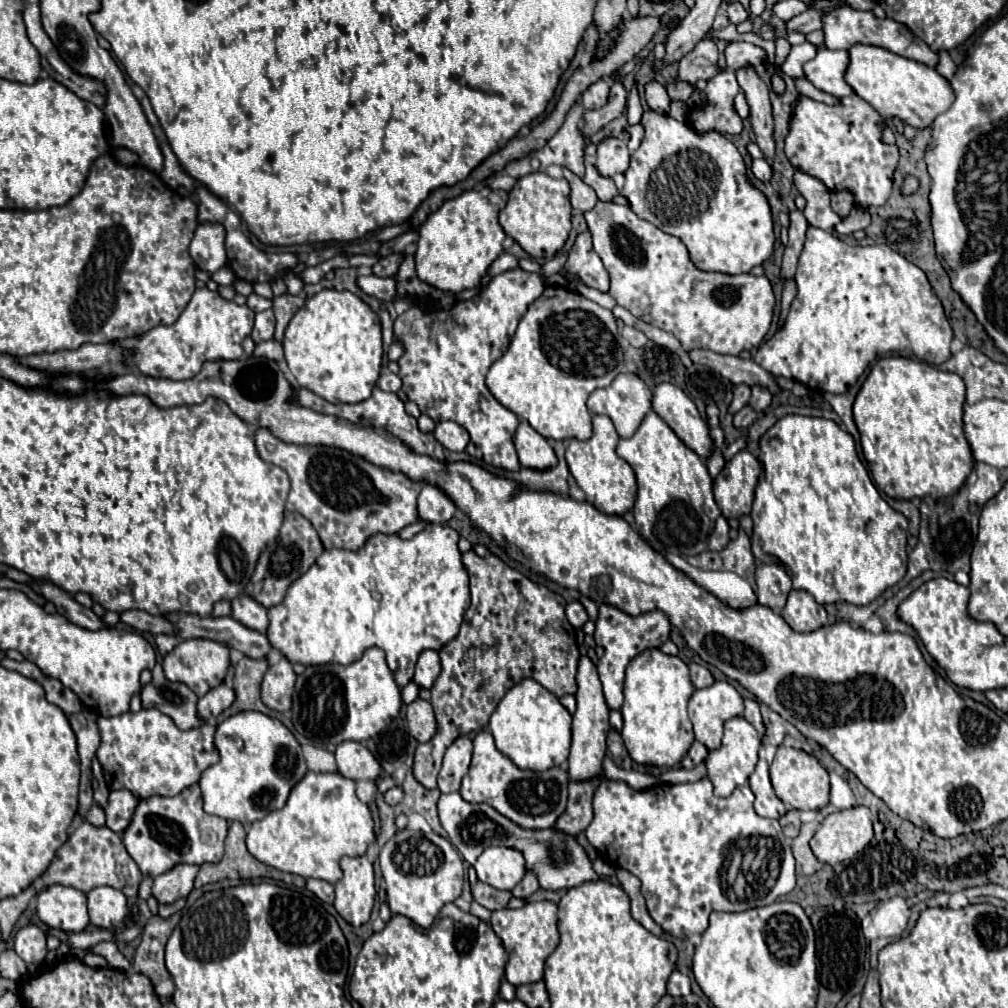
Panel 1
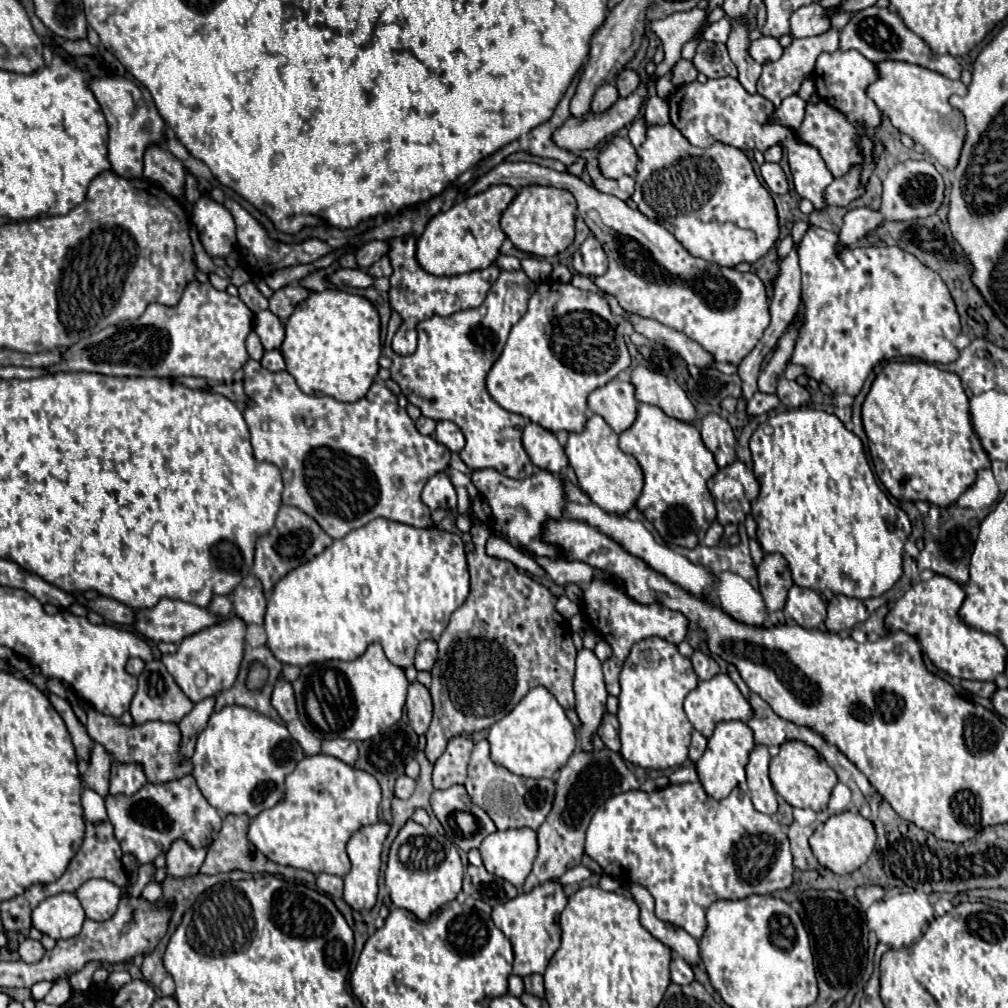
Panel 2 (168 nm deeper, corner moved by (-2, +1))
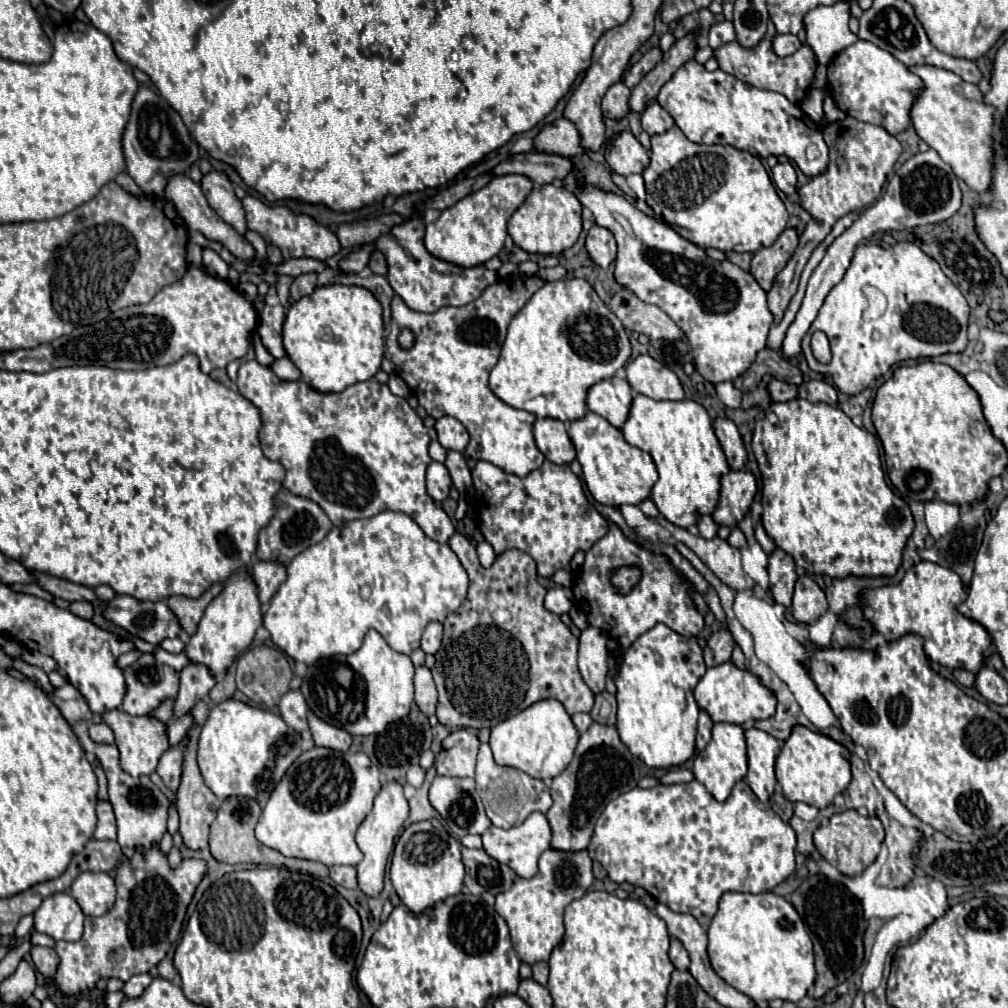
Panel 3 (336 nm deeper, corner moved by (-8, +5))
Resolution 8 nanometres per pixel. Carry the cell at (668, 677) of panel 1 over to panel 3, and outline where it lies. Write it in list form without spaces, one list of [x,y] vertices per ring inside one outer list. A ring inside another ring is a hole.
[[[664,623],[640,635],[624,653],[616,677],[616,729],[628,751],[648,767],[678,767],[692,757],[700,713],[692,691],[704,673],[706,665],[698,643],[674,633]]]

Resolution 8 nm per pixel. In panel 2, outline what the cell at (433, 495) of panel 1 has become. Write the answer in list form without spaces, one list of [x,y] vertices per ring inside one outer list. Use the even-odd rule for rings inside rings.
[[[436,473],[434,477],[428,479],[424,491],[422,491],[422,501],[432,509],[456,509],[456,491],[454,485],[450,483],[446,473]]]

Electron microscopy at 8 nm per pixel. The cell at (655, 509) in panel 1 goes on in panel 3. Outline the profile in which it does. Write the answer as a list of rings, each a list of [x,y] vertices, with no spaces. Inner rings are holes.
[[[636,395],[622,433],[630,445],[650,453],[656,463],[660,479],[652,487],[652,501],[662,517],[686,529],[696,525],[702,515],[714,513],[714,507],[718,507],[720,477],[730,471],[730,467],[702,405],[690,399],[654,401],[646,395]]]

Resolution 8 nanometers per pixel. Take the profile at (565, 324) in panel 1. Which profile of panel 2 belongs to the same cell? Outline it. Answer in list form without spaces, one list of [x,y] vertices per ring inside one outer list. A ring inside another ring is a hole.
[[[560,281],[540,283],[528,301],[528,311],[510,329],[506,347],[486,377],[488,393],[506,411],[518,413],[552,433],[582,431],[588,395],[630,367],[630,353],[624,339],[616,337],[616,327],[610,307],[600,295]]]

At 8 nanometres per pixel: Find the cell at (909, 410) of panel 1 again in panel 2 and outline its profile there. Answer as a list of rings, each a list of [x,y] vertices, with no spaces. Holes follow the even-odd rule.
[[[890,361],[874,379],[872,389],[862,405],[864,431],[870,441],[870,457],[878,479],[898,501],[926,501],[946,507],[976,481],[980,469],[990,467],[990,457],[974,433],[968,395],[958,375],[942,371],[937,364],[924,361]]]

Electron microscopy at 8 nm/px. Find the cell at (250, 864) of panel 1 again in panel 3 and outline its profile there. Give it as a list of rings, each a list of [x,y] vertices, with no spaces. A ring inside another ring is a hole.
[[[230,797],[226,799],[220,809],[218,817],[210,827],[210,853],[216,861],[222,863],[254,863],[254,865],[274,865],[274,867],[286,867],[290,871],[306,871],[314,877],[328,877],[328,869],[322,863],[314,861],[302,861],[302,859],[290,859],[284,857],[282,853],[268,849],[254,837],[254,827],[260,817],[260,805],[254,799],[242,799],[242,797]]]

